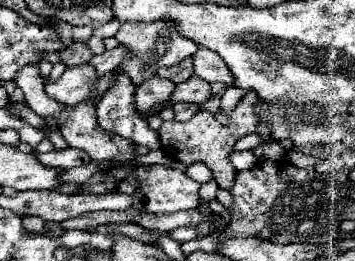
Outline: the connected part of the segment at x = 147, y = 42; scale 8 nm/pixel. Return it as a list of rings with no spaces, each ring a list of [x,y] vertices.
[[[153,22],[153,24],[121,24],[121,26],[119,26],[119,32],[115,34],[115,38],[117,38],[119,44],[123,44],[123,46],[129,50],[129,58],[123,60],[113,72],[109,72],[109,74],[105,74],[103,78],[99,78],[99,84],[95,84],[95,92],[93,92],[91,98],[89,98],[89,100],[93,100],[93,102],[97,102],[97,100],[111,88],[111,84],[115,84],[115,76],[117,76],[117,74],[129,76],[131,82],[133,82],[135,86],[139,86],[139,84],[143,84],[143,80],[149,80],[151,76],[155,76],[161,66],[171,68],[171,66],[179,64],[181,60],[191,58],[191,56],[197,52],[197,44],[191,42],[191,40],[187,40],[187,38],[183,38],[183,36],[181,36],[171,24],[167,24],[167,22]]]

